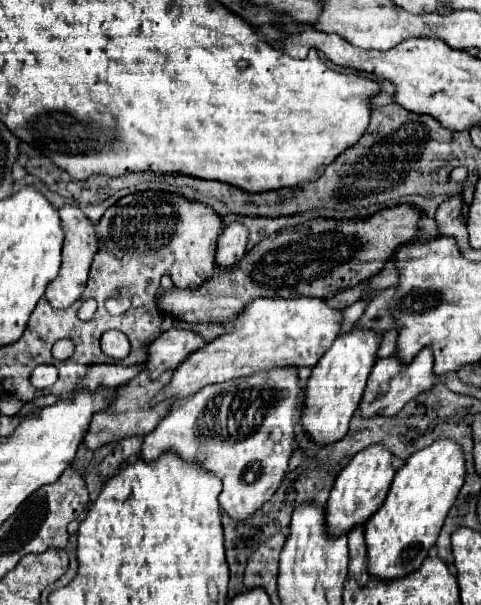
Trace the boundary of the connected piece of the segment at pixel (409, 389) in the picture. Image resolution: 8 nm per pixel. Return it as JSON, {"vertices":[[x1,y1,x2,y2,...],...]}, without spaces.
{"vertices":[[424,347,410,363,404,363,400,357,392,355,386,359,378,359,364,391,364,397,360,401,362,415,396,415,408,401,418,397,420,393,432,389,438,383,446,383,446,377,440,377,434,373,434,357,432,349]]}

